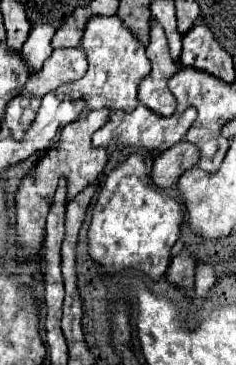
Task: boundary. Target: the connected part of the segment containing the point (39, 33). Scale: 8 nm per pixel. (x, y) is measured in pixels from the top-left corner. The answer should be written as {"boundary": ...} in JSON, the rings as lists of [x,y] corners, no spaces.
{"boundary":[[[43,23],[43,25],[37,25],[31,29],[31,33],[21,49],[31,71],[37,71],[37,67],[41,67],[41,63],[51,55],[53,35],[55,35],[55,27],[51,23]]]}

